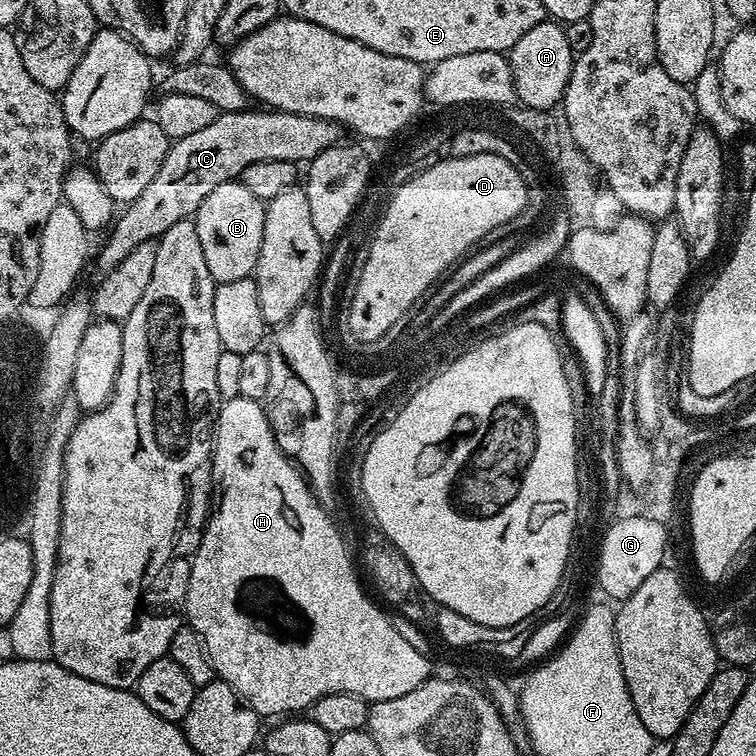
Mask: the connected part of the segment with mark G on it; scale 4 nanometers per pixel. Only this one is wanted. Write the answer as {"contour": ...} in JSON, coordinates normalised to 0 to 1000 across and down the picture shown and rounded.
{"contour":[[[819,684],[799,704],[794,714],[794,737],[788,741],[788,767],[810,796],[823,796],[860,765],[880,745],[878,729],[886,712],[866,690],[853,684]]]}

